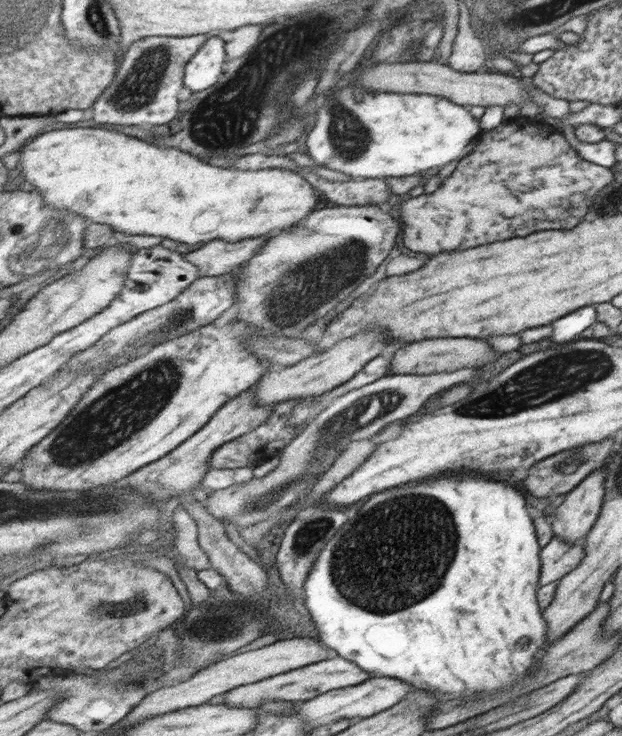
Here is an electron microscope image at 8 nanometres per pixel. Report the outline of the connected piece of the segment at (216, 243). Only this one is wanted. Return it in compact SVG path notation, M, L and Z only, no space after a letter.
M269 234L257 238L244 238L237 242L213 239L183 254L183 257L198 267L198 278L204 275L219 276L233 272L242 262L253 257L268 238Z

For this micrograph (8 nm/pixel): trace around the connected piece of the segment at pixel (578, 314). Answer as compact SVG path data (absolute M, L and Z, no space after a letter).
M589 304L574 310L550 324L553 330L549 336L549 341L552 346L575 342L575 338L593 322L596 322L595 305Z

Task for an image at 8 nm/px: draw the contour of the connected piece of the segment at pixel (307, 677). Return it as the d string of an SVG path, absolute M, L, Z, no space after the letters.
M334 654L325 660L314 662L307 666L300 666L295 670L288 670L287 672L225 691L221 693L221 696L223 696L221 702L227 706L258 709L262 702L282 700L294 703L297 700L307 701L329 690L342 689L349 685L358 685L369 677L370 674L354 662L349 662L347 659Z

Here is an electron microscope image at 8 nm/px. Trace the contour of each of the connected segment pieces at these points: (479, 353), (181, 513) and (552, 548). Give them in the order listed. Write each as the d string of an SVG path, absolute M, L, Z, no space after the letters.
M465 337L431 338L431 340L419 340L403 346L389 359L389 375L413 374L429 375L432 373L455 371L459 368L475 367L494 362L500 356L483 339Z
M178 506L174 508L173 519L177 538L175 552L182 558L182 563L195 571L209 568L208 557L198 545L196 522L188 510Z
M552 536L543 546L541 552L542 574L538 578L539 586L558 581L577 568L584 554L584 537L574 542L574 545Z

